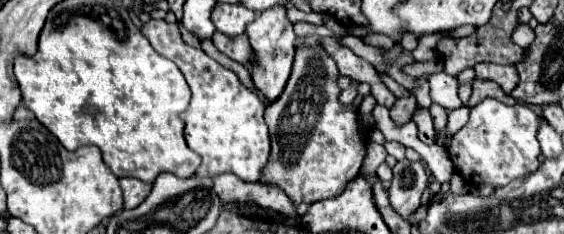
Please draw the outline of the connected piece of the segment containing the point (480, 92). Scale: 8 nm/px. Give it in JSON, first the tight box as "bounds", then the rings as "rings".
{"bounds":[466,78,516,108],"rings":[[[476,78],[474,80],[474,88],[472,88],[472,96],[470,96],[470,100],[468,100],[466,106],[472,108],[472,106],[476,106],[476,102],[482,102],[482,98],[496,98],[496,100],[500,100],[504,104],[514,104],[516,102],[506,92],[502,92],[502,88],[496,82]]]}

